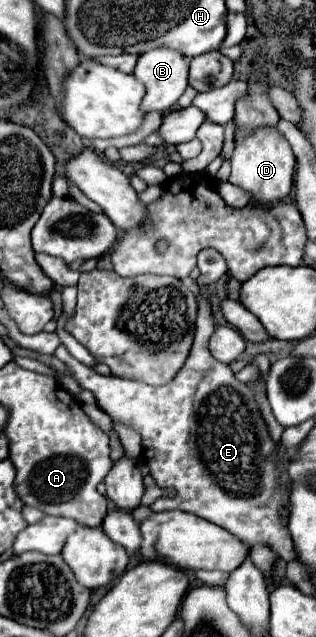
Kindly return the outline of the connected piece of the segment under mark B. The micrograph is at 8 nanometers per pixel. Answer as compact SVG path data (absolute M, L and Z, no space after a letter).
M168 48L150 50L150 52L144 52L138 58L138 64L134 68L134 76L146 88L146 94L142 98L142 112L144 114L152 112L152 110L166 112L166 110L170 110L178 102L178 98L182 96L182 92L188 86L188 58L182 56L180 52L168 50Z

